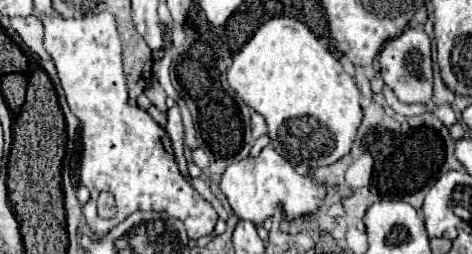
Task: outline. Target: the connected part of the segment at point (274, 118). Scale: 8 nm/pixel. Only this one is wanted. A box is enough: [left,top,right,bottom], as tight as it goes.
[227,17,363,169]

